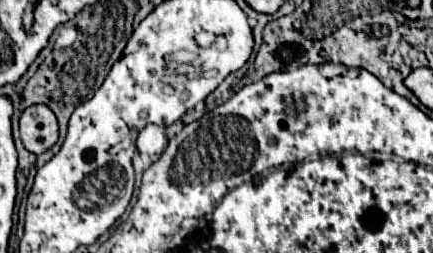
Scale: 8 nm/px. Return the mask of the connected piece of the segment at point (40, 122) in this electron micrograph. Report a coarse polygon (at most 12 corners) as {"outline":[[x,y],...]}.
{"outline":[[45,104],[23,110],[23,146],[41,154],[57,142],[57,118]]}

